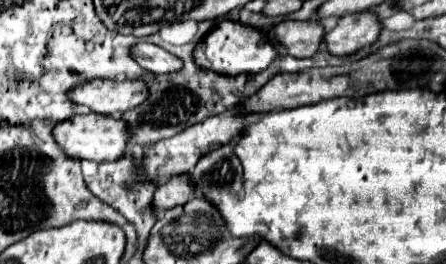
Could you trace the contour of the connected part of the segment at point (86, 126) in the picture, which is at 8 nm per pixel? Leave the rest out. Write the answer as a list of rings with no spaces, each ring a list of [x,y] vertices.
[[[72,115],[70,119],[64,119],[60,123],[56,123],[54,131],[52,131],[56,145],[66,153],[66,157],[70,159],[90,159],[96,163],[102,161],[116,161],[122,157],[126,141],[128,141],[128,129],[126,125],[112,115]]]

